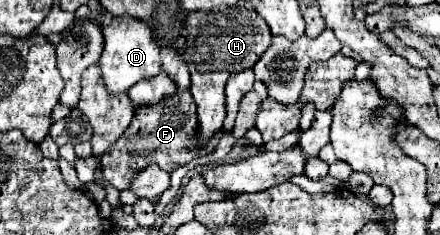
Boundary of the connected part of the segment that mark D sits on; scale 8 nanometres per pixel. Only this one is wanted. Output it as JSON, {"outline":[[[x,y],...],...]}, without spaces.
{"outline":[[[127,16],[115,18],[109,26],[103,28],[103,36],[105,36],[105,48],[103,48],[99,66],[101,66],[103,82],[109,94],[127,92],[139,80],[149,80],[159,74],[161,70],[159,46],[153,40],[153,34],[147,24],[143,24],[141,20],[127,18]]]}

